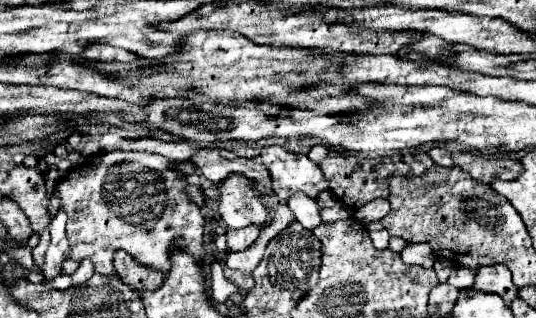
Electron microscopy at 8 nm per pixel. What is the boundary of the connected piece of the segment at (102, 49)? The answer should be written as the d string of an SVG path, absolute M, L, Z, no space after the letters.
M91 44L83 50L81 54L83 58L87 60L101 60L101 62L131 62L131 60L137 60L137 54L131 54L131 52L125 52L121 48L113 48L109 44Z

